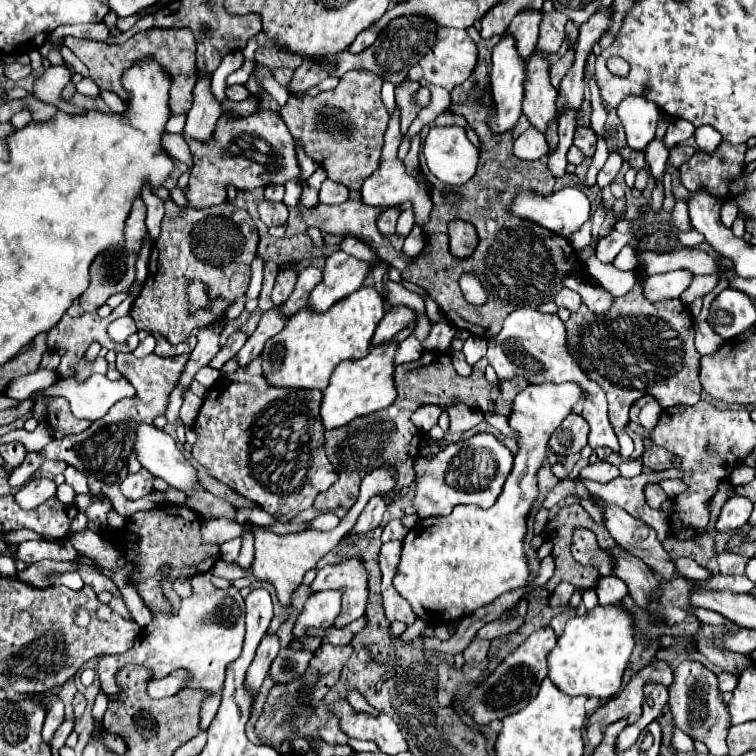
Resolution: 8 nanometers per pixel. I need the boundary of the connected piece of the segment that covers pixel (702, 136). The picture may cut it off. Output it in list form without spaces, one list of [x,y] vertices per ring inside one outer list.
[[[700,126],[700,128],[696,130],[694,138],[696,138],[698,148],[704,150],[704,152],[708,152],[708,154],[712,154],[714,148],[722,142],[722,136],[720,136],[712,126]]]

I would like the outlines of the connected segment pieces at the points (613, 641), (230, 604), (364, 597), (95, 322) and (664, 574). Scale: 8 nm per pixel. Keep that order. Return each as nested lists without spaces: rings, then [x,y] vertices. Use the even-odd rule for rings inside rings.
[[[622,602],[612,606],[596,606],[584,616],[568,620],[564,634],[548,656],[548,676],[566,694],[584,694],[596,698],[612,698],[622,684],[624,670],[638,644],[634,630],[634,616]]]
[[[210,572],[196,574],[192,578],[194,594],[192,598],[182,598],[182,606],[170,614],[154,614],[154,622],[140,630],[134,646],[124,654],[104,654],[98,658],[98,676],[102,682],[102,690],[106,694],[114,694],[116,672],[124,664],[142,664],[154,670],[154,678],[162,678],[178,668],[192,672],[192,688],[202,688],[210,692],[210,698],[202,704],[202,730],[206,730],[220,706],[220,690],[224,684],[224,670],[230,662],[240,656],[244,646],[244,598],[238,588],[230,586],[228,590],[218,590],[210,582]]]
[[[360,556],[344,558],[338,564],[326,564],[318,570],[318,576],[312,582],[312,592],[328,590],[328,588],[346,588],[342,598],[342,612],[336,618],[334,626],[344,628],[350,622],[362,618],[368,606],[368,572]]]
[[[118,306],[116,310],[112,310],[112,314],[110,314],[108,318],[100,318],[96,312],[86,312],[86,314],[78,316],[78,318],[72,318],[72,316],[66,314],[66,316],[58,322],[58,326],[48,332],[50,348],[62,348],[62,350],[64,350],[64,356],[62,356],[62,360],[60,360],[60,366],[56,368],[58,380],[70,378],[70,376],[74,374],[74,366],[78,364],[80,356],[86,352],[86,348],[88,348],[92,342],[100,342],[100,346],[104,346],[104,348],[108,348],[108,350],[116,350],[116,352],[134,352],[136,346],[138,346],[138,336],[130,336],[128,342],[118,344],[118,342],[110,340],[108,332],[106,332],[106,326],[108,326],[112,320],[116,320],[116,318],[120,318],[120,316],[124,316],[124,314],[126,314],[126,312],[122,310],[122,306]]]
[[[598,504],[604,512],[606,530],[610,536],[628,550],[632,556],[642,558],[648,568],[652,568],[662,580],[670,582],[674,578],[674,562],[668,556],[668,552],[662,548],[660,540],[656,538],[656,532],[646,526],[642,520],[630,516],[618,506],[612,504]]]

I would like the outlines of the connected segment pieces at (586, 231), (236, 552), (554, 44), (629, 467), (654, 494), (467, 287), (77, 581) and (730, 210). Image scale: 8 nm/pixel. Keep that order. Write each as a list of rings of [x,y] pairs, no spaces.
[[[584,224],[578,232],[574,232],[574,234],[570,234],[568,236],[568,240],[570,240],[570,244],[576,248],[576,250],[580,250],[580,248],[584,248],[584,246],[588,246],[590,242],[592,242],[592,234],[590,234],[590,224]]]
[[[234,538],[226,544],[220,546],[220,558],[226,562],[236,562],[236,558],[240,556],[240,546],[242,546],[242,538]]]
[[[544,12],[544,18],[540,22],[540,38],[536,44],[536,52],[540,54],[556,54],[564,42],[564,26],[568,18],[560,12]]]
[[[641,458],[623,461],[619,466],[620,475],[624,478],[633,478],[641,474],[643,463]]]
[[[648,484],[646,486],[646,500],[652,508],[660,508],[660,504],[666,500],[666,494],[658,484]]]
[[[464,274],[460,278],[460,288],[462,288],[466,300],[472,302],[472,304],[476,304],[476,306],[478,304],[484,304],[486,298],[488,298],[488,292],[482,288],[480,280],[474,274]]]
[[[66,572],[66,574],[52,574],[50,580],[54,582],[54,586],[68,586],[70,590],[78,591],[84,588],[84,580],[80,578],[78,572]]]
[[[724,202],[720,218],[722,218],[722,224],[730,228],[732,222],[734,222],[734,218],[738,218],[738,206],[734,202]]]

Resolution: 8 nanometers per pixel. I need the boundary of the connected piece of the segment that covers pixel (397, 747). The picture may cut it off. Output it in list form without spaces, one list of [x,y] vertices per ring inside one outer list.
[[[340,700],[334,706],[330,706],[332,712],[340,718],[340,728],[350,736],[358,740],[374,741],[384,754],[400,754],[408,752],[408,744],[398,728],[398,724],[386,716],[380,714],[378,718],[366,712],[356,712],[348,702]]]

